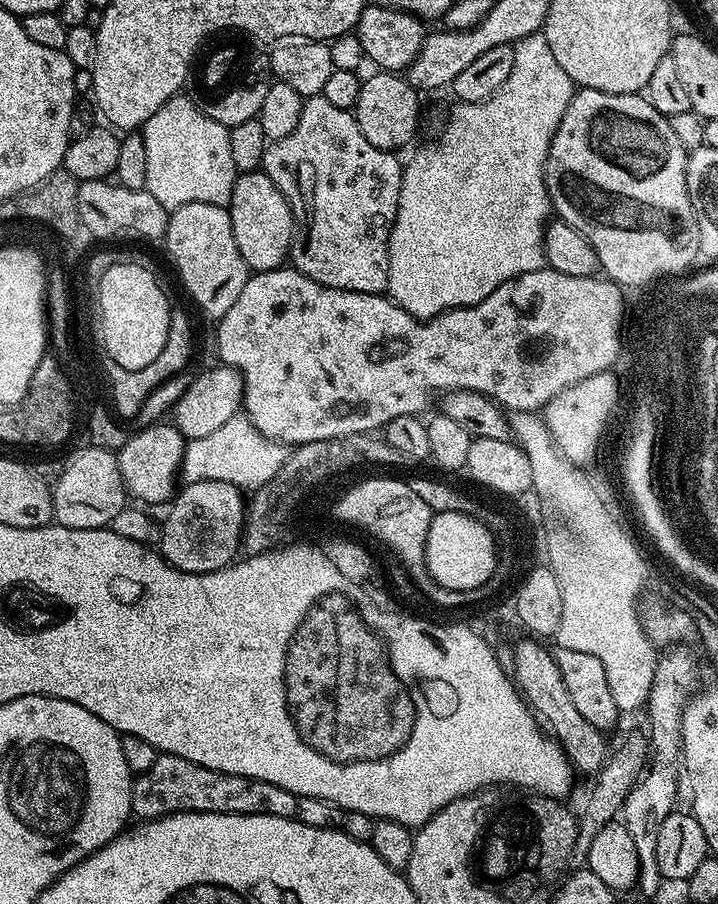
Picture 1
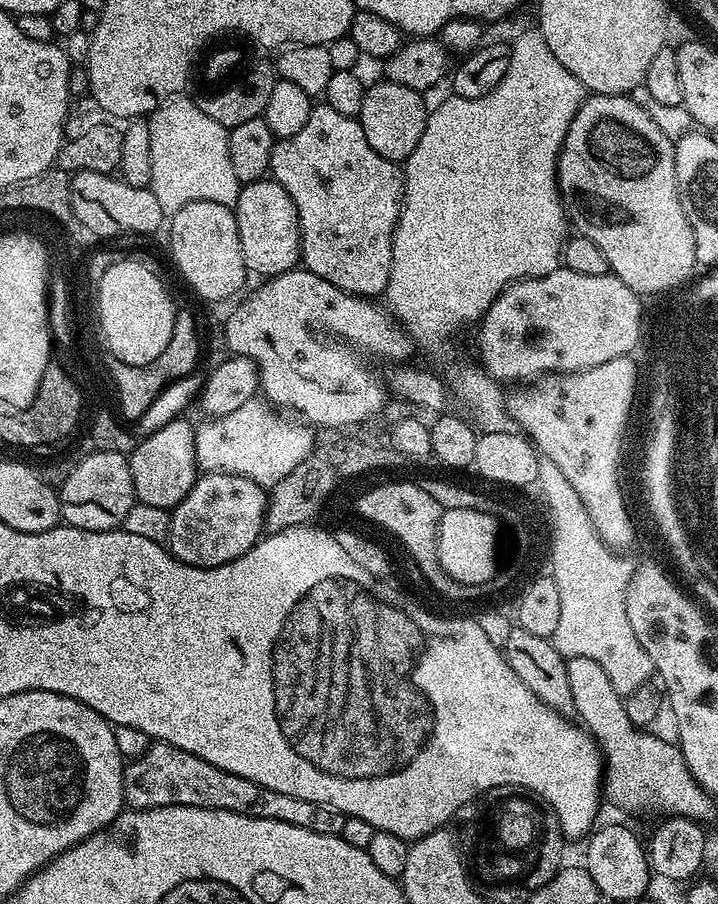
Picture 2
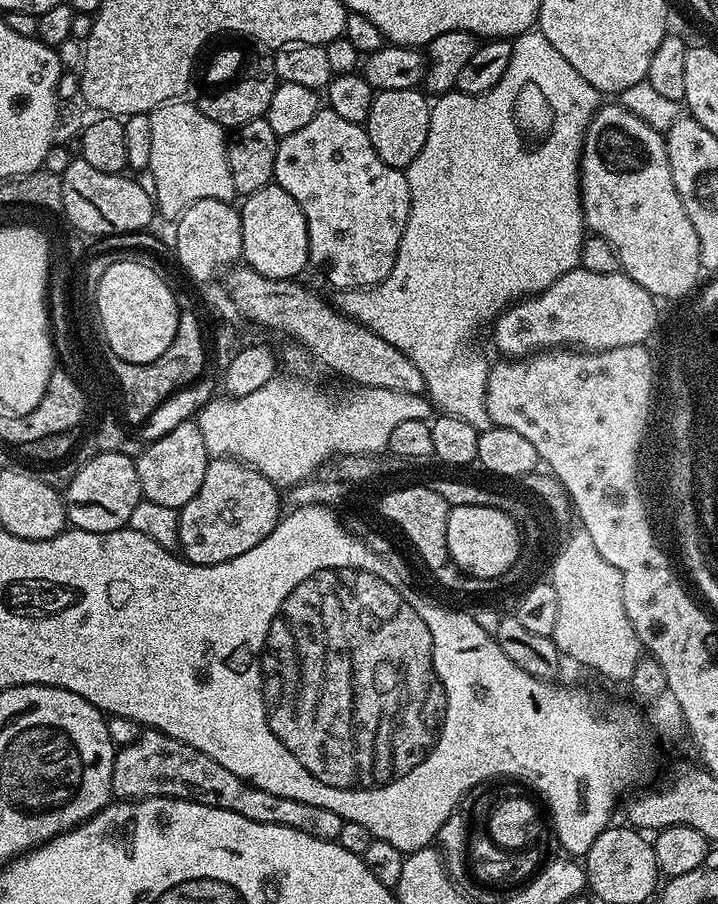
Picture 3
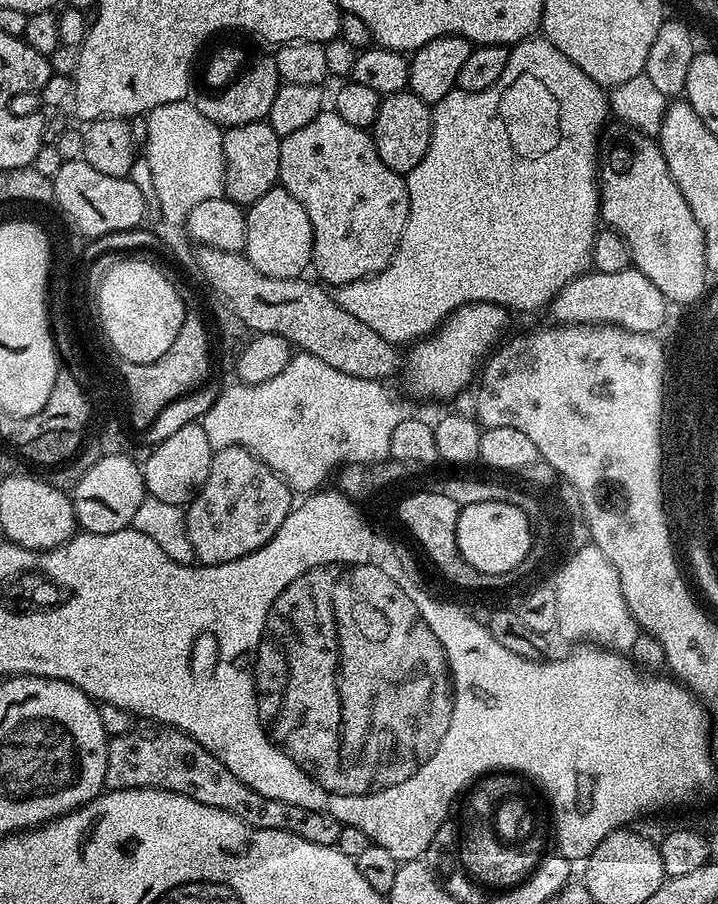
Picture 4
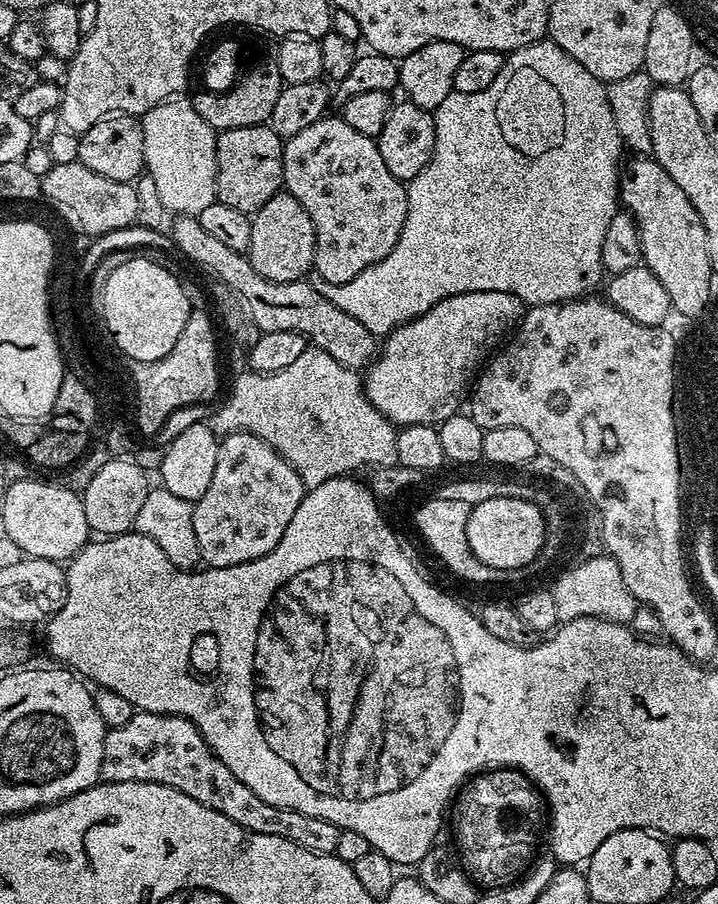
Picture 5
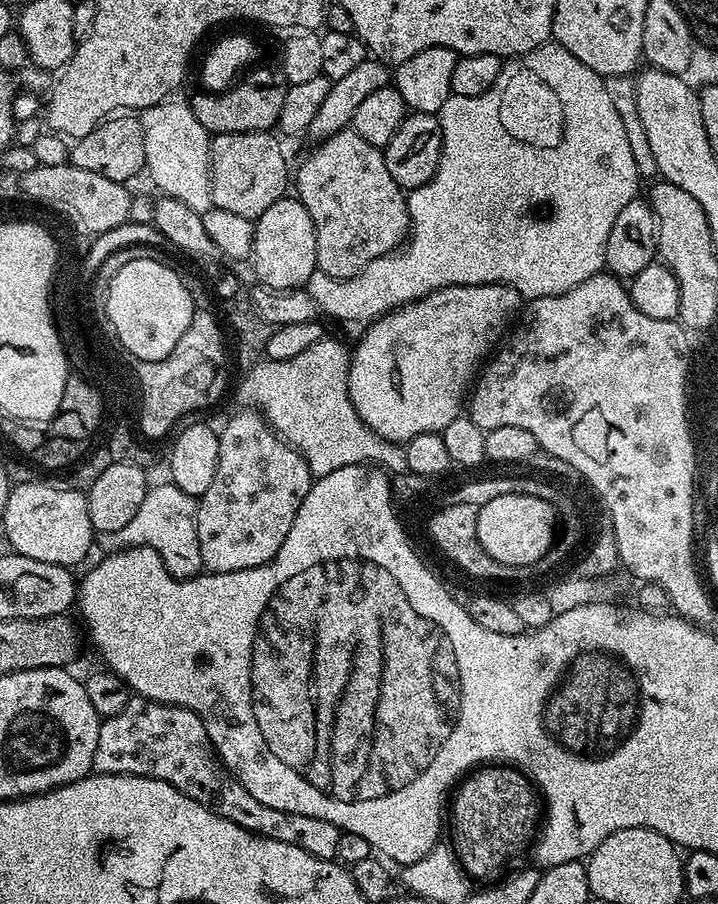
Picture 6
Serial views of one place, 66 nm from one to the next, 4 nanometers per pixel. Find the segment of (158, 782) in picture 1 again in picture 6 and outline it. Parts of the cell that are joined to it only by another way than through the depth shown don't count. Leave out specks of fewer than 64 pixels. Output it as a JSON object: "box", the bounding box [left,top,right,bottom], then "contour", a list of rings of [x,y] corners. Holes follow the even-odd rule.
{"box":[92,698,341,860],"contour":[[[129,698],[126,706],[118,714],[101,719],[98,730],[98,746],[94,750],[92,772],[96,774],[130,774],[145,776],[166,782],[174,786],[186,798],[194,798],[202,806],[206,806],[214,814],[234,822],[253,832],[255,836],[265,836],[274,842],[290,842],[290,846],[298,846],[298,850],[306,850],[306,854],[314,854],[314,858],[336,860],[338,857],[338,838],[341,829],[334,827],[322,818],[310,818],[306,814],[294,814],[286,810],[274,810],[274,806],[266,806],[266,802],[258,802],[250,790],[241,786],[239,780],[228,771],[220,761],[216,748],[206,734],[206,726],[198,714],[178,704],[163,704],[143,698]]]}

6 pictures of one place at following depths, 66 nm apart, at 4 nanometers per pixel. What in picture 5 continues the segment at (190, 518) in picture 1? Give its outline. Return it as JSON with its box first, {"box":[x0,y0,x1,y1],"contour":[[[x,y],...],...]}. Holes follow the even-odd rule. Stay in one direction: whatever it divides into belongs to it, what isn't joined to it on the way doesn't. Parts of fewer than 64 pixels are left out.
{"box":[192,432,305,568],"contour":[[[249,432],[227,433],[218,446],[214,479],[192,506],[201,561],[210,568],[225,568],[270,554],[282,542],[305,491],[298,470],[262,438]]]}

